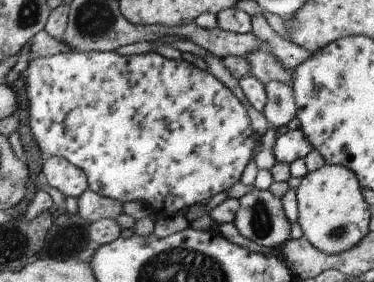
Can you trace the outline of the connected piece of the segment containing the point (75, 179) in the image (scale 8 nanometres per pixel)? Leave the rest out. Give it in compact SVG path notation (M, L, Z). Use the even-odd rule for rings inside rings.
M46 156L41 176L49 186L53 186L65 196L77 198L88 189L87 175L63 157Z

